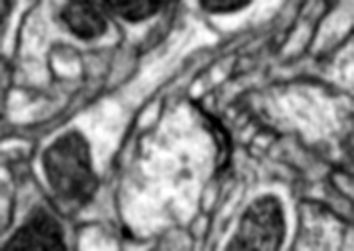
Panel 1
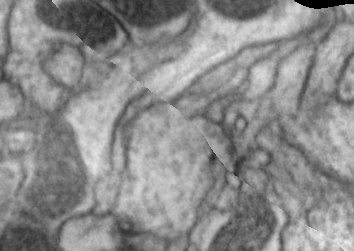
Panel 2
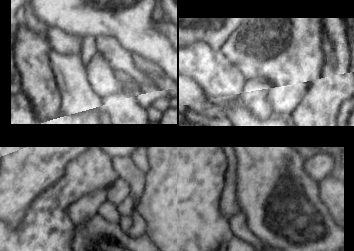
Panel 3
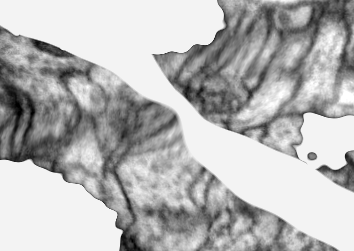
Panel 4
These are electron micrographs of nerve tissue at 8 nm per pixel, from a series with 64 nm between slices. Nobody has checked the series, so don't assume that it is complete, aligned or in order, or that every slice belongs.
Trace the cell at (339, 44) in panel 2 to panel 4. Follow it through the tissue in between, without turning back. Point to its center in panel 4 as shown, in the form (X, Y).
(320, 69)

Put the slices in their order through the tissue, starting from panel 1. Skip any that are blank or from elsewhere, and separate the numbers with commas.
1, 2, 3, 4

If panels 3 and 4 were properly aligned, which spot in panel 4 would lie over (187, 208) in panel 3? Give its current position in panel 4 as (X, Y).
(159, 211)

